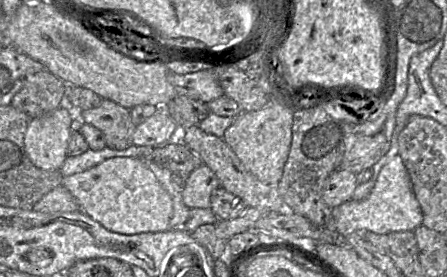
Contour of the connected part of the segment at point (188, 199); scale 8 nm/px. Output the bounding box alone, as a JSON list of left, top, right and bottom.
[182,164,220,208]

